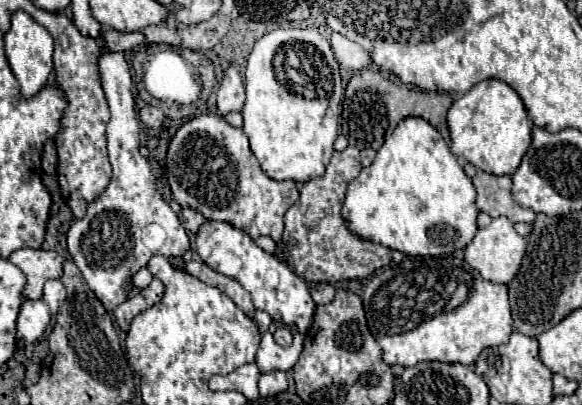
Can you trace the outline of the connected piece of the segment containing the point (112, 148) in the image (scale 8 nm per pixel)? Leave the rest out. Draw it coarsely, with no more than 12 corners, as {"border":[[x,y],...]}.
{"border":[[121,52],[99,60],[111,108],[107,190],[67,248],[107,310],[189,236],[139,154]]}

